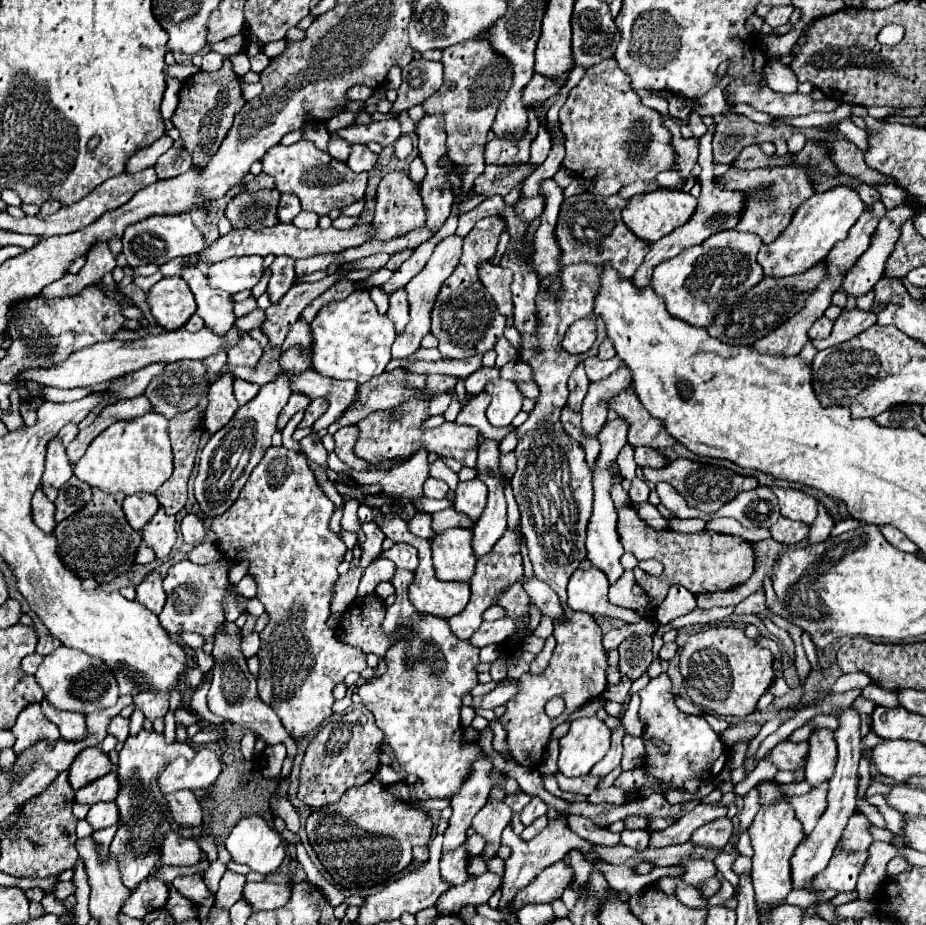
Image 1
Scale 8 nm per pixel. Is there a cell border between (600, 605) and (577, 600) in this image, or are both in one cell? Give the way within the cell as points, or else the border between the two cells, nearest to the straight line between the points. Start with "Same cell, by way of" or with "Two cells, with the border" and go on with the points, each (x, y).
Same cell, by way of (590, 602)

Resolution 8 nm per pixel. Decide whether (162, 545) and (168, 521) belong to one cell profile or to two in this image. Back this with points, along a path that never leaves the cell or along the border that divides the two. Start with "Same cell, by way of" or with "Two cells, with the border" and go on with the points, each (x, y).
Same cell, by way of (168, 533)

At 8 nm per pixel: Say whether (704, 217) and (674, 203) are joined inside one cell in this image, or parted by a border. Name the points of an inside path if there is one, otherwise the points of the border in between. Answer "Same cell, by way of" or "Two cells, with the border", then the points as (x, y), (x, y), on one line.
Two cells, with the border (650, 244), (662, 240), (662, 237), (673, 233), (676, 229), (690, 221), (697, 209), (697, 198)

